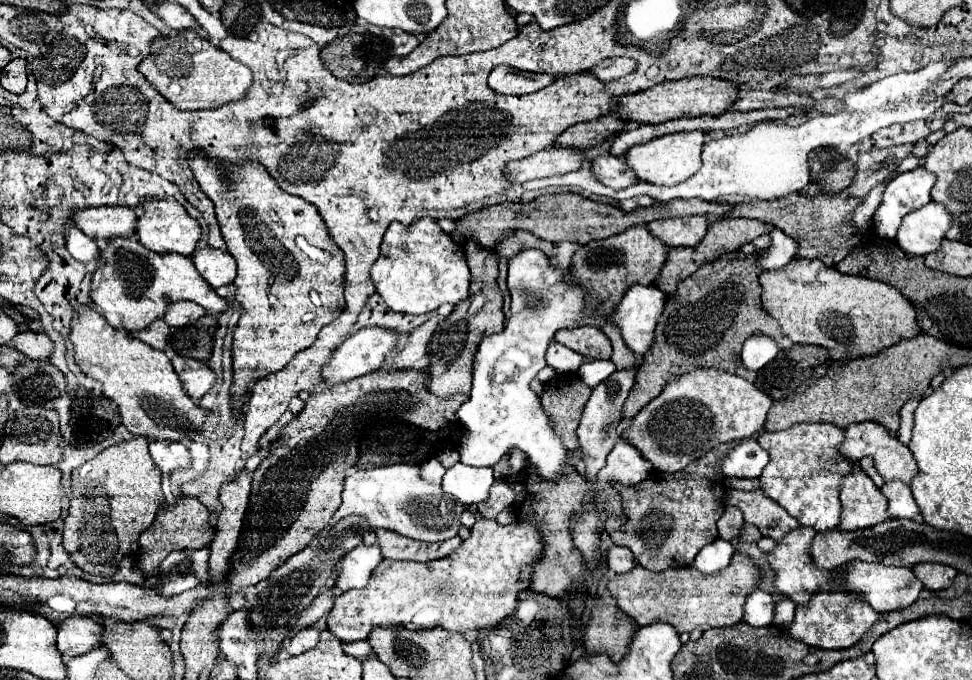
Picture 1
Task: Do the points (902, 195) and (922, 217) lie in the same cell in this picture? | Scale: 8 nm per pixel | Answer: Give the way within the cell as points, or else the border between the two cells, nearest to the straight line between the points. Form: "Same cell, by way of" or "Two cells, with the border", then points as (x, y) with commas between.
Two cells, with the border (895, 239), (903, 218), (909, 212), (913, 212), (914, 209), (917, 210), (917, 208), (928, 204), (932, 199)

